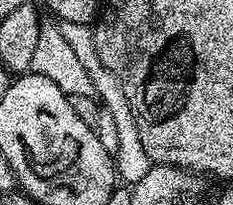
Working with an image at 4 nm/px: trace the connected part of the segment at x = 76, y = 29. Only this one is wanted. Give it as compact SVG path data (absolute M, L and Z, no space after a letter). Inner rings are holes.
M60 22L59 28L63 38L70 44L70 49L78 56L82 68L86 68L86 76L90 76L90 80L96 89L96 98L102 103L103 109L108 110L111 116L114 116L119 137L118 150L114 155L114 161L119 181L124 184L131 184L142 180L142 176L146 176L146 172L150 172L154 163L150 160L150 156L146 156L146 148L142 148L142 136L138 136L138 124L134 124L130 104L126 100L118 80L110 72L110 68L106 68L106 64L102 64L102 60L98 56L93 27L86 22L82 24Z

